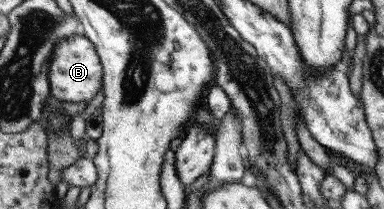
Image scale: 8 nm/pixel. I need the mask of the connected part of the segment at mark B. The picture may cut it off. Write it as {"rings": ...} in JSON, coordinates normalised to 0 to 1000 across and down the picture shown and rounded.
{"rings":[[[219,163],[180,172],[169,191],[159,182],[159,196],[128,325],[133,450],[161,483],[237,488],[271,431],[268,301],[255,239]]]}

